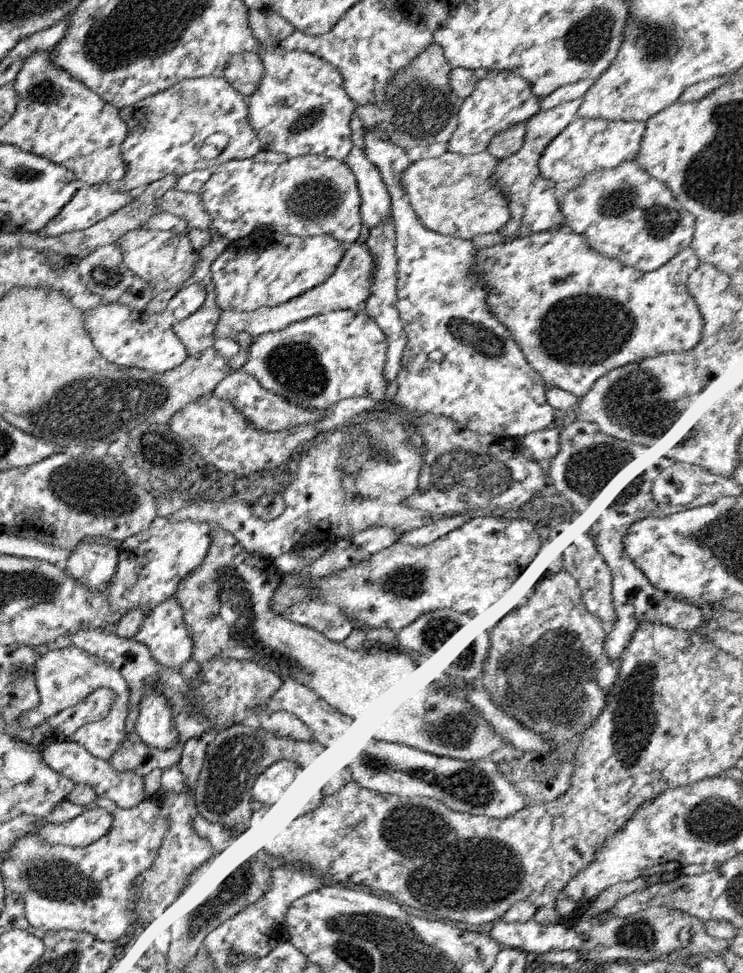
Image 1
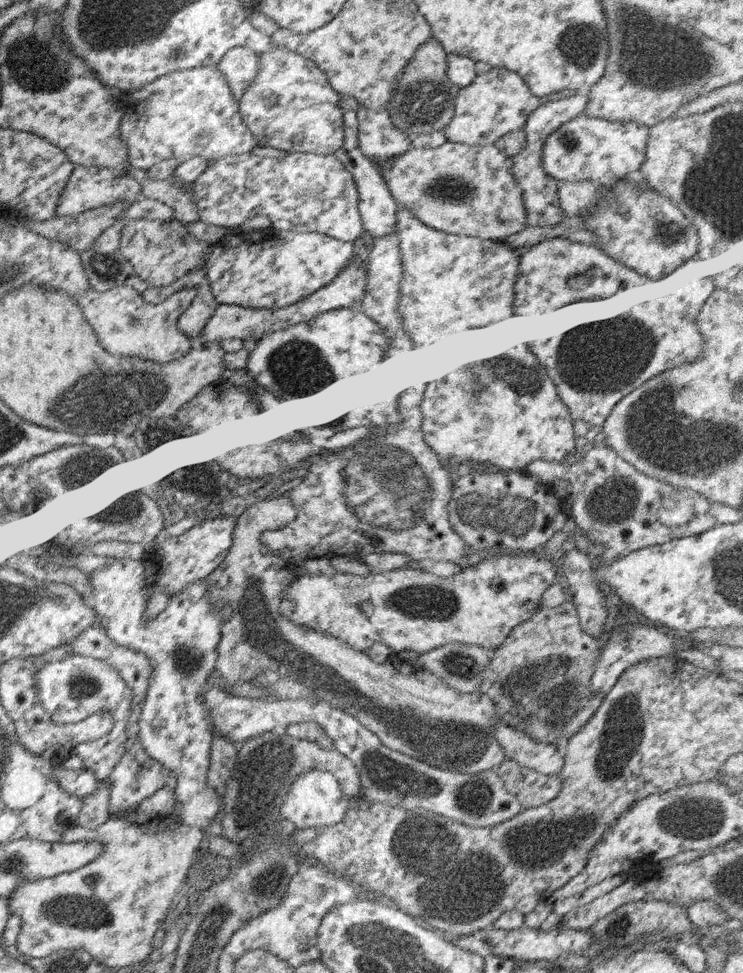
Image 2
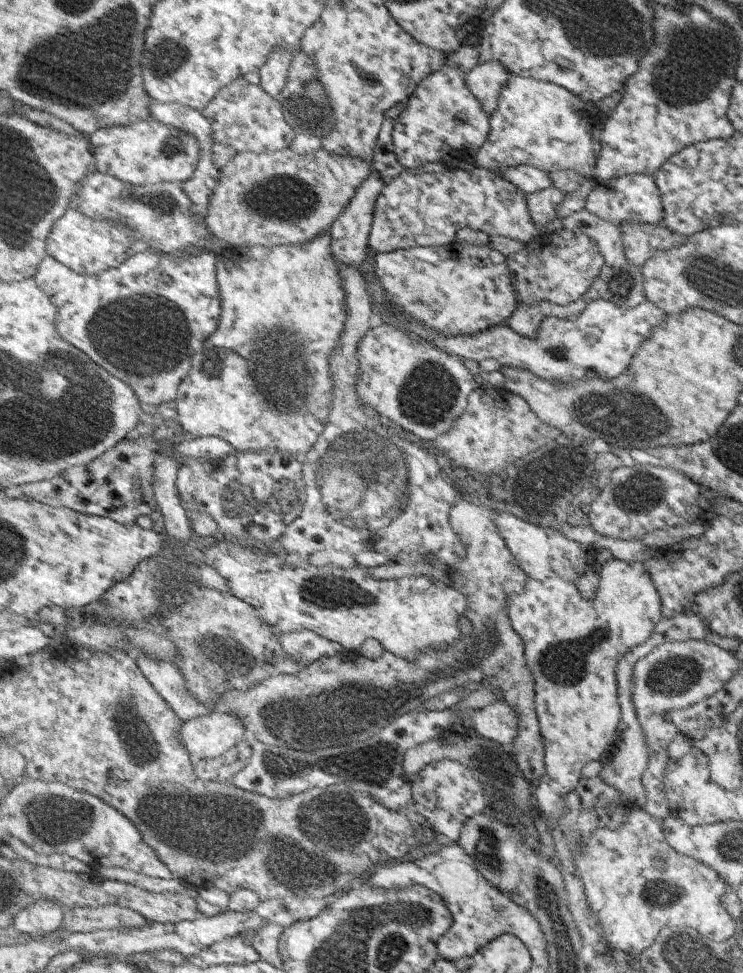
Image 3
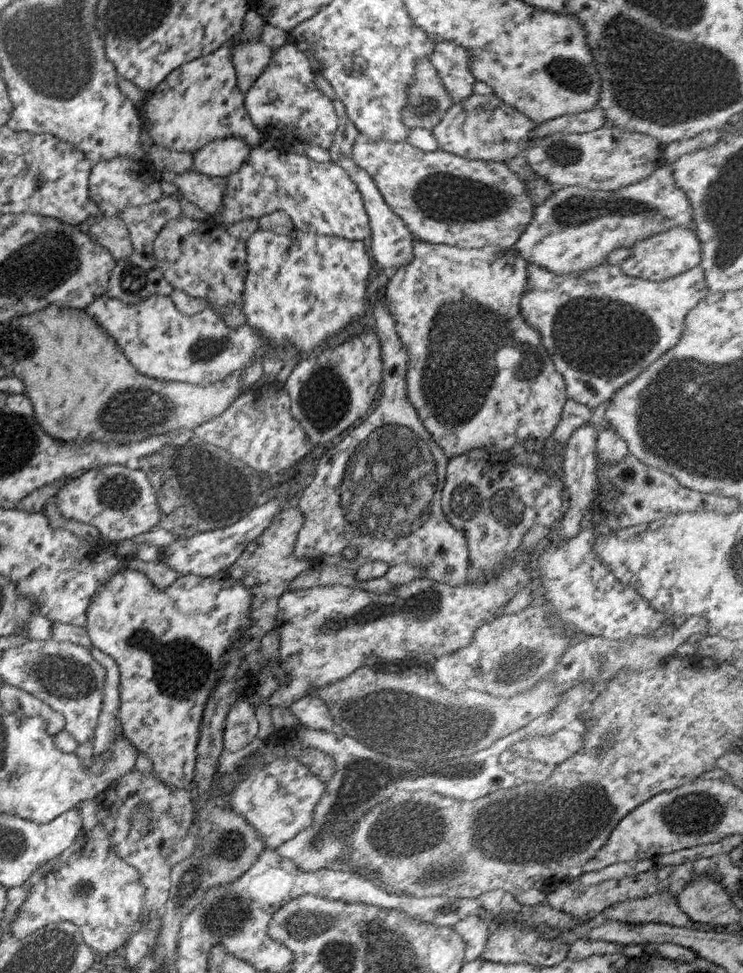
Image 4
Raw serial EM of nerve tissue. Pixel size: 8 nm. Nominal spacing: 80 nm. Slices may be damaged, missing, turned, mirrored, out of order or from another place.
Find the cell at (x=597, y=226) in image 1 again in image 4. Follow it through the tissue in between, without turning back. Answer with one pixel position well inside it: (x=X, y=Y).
(x=659, y=258)

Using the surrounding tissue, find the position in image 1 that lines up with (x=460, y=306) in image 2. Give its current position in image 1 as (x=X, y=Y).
(x=447, y=305)

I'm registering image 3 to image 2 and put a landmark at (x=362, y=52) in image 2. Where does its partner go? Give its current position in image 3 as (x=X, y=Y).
(x=372, y=63)

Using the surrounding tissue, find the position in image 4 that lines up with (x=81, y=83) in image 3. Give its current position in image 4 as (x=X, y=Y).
(x=671, y=98)

